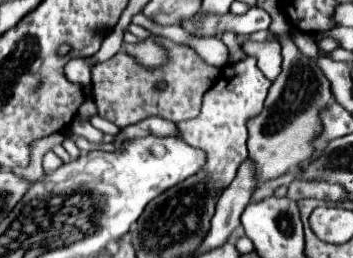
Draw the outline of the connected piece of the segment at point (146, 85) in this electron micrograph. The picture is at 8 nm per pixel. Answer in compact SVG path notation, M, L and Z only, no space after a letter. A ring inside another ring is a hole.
M164 36L156 38L168 52L168 62L158 68L142 66L134 56L126 52L118 52L106 62L100 62L92 68L92 86L94 98L98 106L98 116L114 122L120 128L136 124L148 116L160 116L172 122L182 122L198 116L202 96L216 82L220 68L206 64L192 48L176 44ZM164 80L168 84L166 90L158 92L156 84Z

